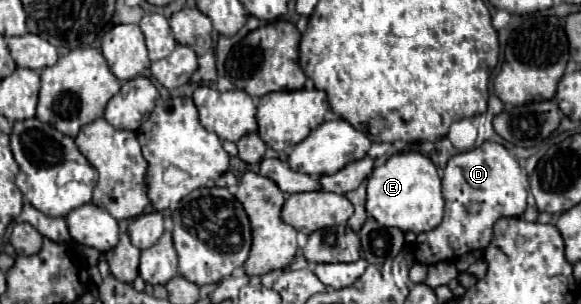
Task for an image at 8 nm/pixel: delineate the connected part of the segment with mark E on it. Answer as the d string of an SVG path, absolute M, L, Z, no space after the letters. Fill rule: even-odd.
M395 154L385 164L375 168L367 178L367 212L385 228L399 228L403 232L421 234L439 226L443 218L441 178L433 162L419 154Z

